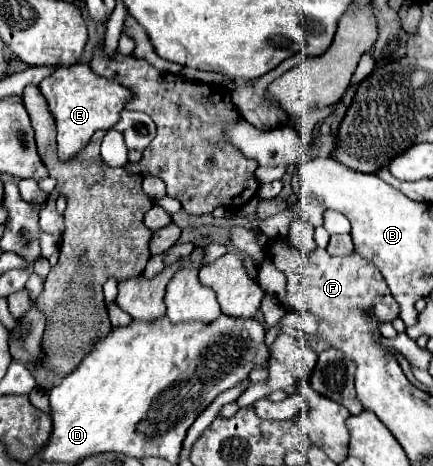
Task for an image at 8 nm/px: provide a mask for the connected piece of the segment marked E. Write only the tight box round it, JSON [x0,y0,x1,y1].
[40,63,134,161]

